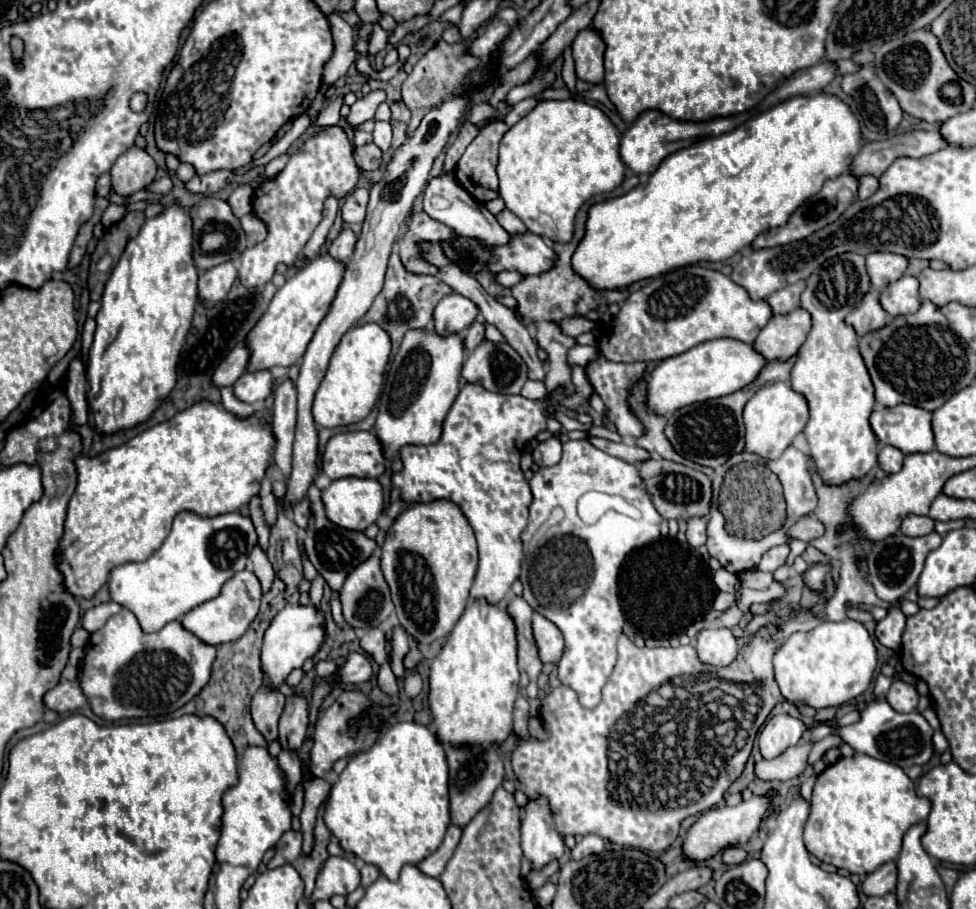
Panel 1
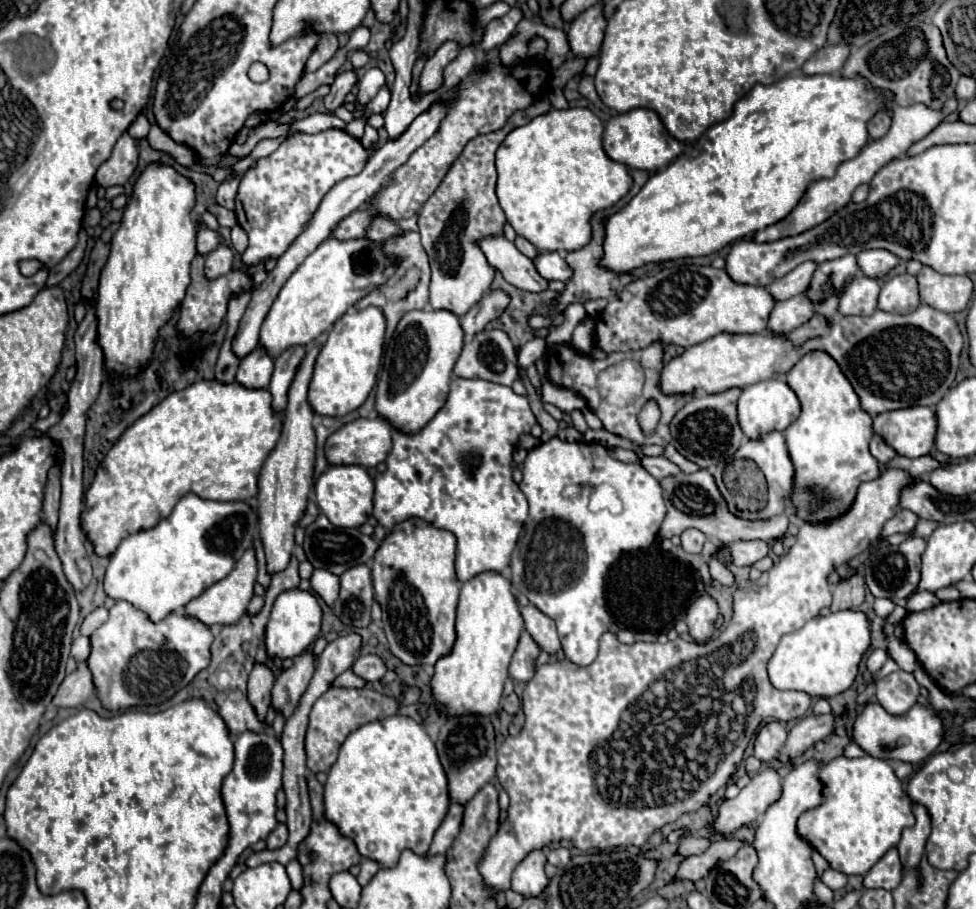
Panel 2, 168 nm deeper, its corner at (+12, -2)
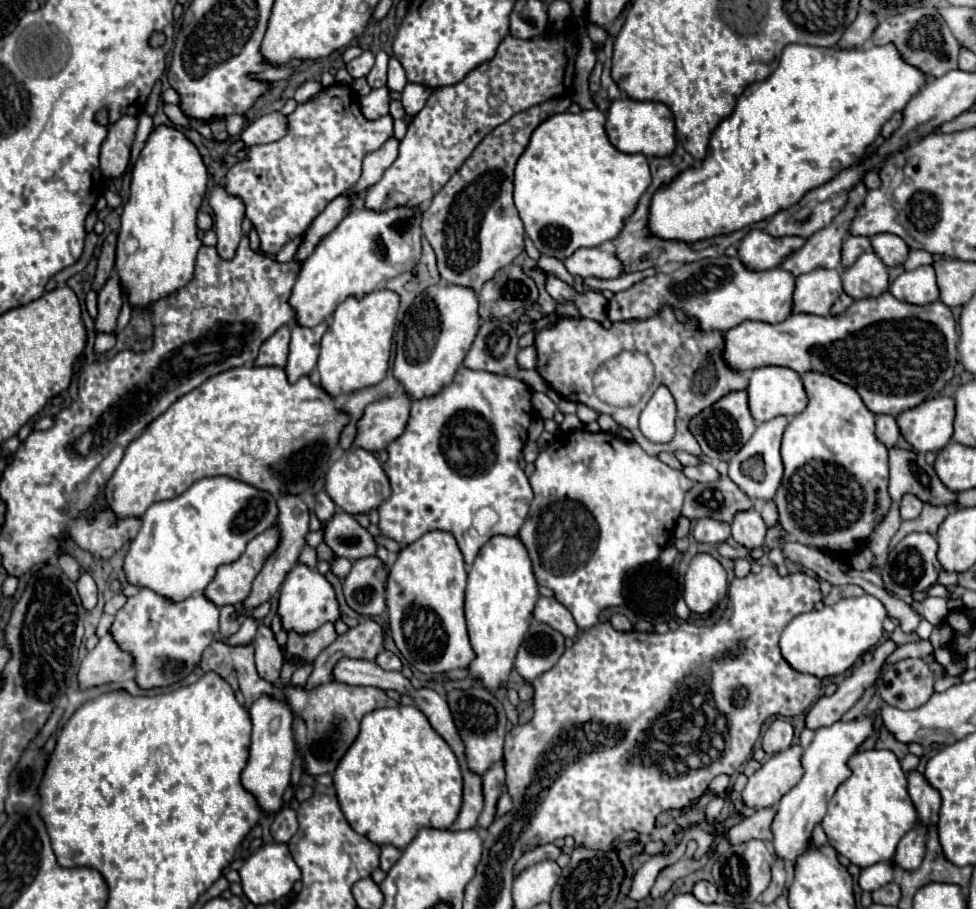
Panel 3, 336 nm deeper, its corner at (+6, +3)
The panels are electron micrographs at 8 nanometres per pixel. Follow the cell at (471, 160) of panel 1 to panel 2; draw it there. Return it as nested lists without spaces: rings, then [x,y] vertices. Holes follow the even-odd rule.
[[[541,97],[531,107],[517,111],[505,123],[503,129],[493,131],[489,135],[477,135],[477,139],[471,139],[465,145],[459,159],[449,169],[449,173],[445,175],[443,183],[421,207],[417,225],[419,225],[421,243],[431,263],[429,301],[433,309],[449,309],[455,315],[463,317],[465,311],[469,311],[469,307],[473,307],[473,303],[477,303],[481,295],[489,291],[491,281],[495,277],[495,267],[489,265],[477,241],[489,235],[503,235],[503,225],[507,223],[505,213],[499,207],[495,195],[495,183],[497,183],[495,151],[513,129],[527,125],[531,119],[539,115],[549,113],[549,109],[551,101],[547,97]]]

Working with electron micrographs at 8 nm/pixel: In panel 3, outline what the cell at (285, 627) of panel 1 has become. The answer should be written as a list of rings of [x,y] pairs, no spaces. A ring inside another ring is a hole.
[[[297,564],[281,584],[277,614],[281,618],[283,630],[295,630],[297,634],[311,634],[311,630],[317,630],[323,626],[323,622],[335,622],[341,616],[331,584],[325,580],[325,576],[307,568],[305,564]]]

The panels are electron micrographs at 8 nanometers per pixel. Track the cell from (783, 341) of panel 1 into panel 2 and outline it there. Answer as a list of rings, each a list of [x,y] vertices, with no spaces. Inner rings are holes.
[[[799,293],[791,299],[777,301],[773,315],[769,315],[769,331],[773,333],[791,333],[799,325],[807,323],[815,315],[813,303],[805,293]]]

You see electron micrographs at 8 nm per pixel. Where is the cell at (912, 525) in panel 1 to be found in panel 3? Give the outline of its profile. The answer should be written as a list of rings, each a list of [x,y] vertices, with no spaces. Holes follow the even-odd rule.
[[[913,494],[903,496],[903,502],[901,502],[901,518],[903,520],[917,518],[921,514],[921,510],[923,510],[923,502],[917,496],[913,496]]]

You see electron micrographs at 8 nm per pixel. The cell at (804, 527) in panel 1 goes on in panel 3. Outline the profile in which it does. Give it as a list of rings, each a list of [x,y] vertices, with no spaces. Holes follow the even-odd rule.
[[[717,462],[715,468],[719,480],[695,482],[685,494],[681,516],[691,522],[699,518],[715,518],[717,522],[731,524],[731,518],[735,518],[739,510],[751,510],[751,506],[755,506],[753,500],[749,500],[727,476],[725,462]]]

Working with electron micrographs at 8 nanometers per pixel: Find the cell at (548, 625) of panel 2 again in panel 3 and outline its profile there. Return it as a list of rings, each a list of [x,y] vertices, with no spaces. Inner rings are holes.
[[[539,598],[533,610],[533,618],[537,622],[551,626],[553,630],[559,630],[565,638],[577,636],[577,624],[571,612],[563,604],[559,604],[555,598]]]

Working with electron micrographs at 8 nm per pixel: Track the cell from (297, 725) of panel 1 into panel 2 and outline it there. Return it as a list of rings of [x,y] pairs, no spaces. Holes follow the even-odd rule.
[[[303,651],[301,655],[293,657],[293,665],[289,669],[283,669],[277,677],[271,693],[271,703],[277,711],[283,711],[285,717],[295,711],[299,697],[303,695],[305,687],[309,685],[309,679],[313,677],[315,663],[317,657],[311,651]]]

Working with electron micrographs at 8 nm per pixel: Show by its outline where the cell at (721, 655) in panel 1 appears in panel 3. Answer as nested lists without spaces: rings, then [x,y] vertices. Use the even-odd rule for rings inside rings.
[[[697,554],[685,572],[683,598],[691,612],[711,612],[727,594],[727,578],[723,566],[709,554]]]

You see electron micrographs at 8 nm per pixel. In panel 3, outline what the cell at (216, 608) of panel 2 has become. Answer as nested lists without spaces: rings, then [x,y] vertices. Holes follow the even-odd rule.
[[[267,528],[265,532],[261,532],[259,536],[255,536],[249,544],[247,544],[247,548],[245,548],[245,552],[241,554],[241,558],[239,560],[235,560],[235,562],[231,562],[231,564],[225,564],[225,566],[219,566],[219,570],[217,570],[217,574],[215,574],[215,578],[209,582],[209,586],[205,588],[205,598],[209,600],[209,602],[215,602],[215,606],[227,606],[227,604],[231,604],[231,606],[237,606],[237,604],[243,604],[245,600],[247,600],[247,594],[251,592],[251,584],[253,584],[253,580],[255,580],[255,576],[259,574],[259,570],[263,568],[263,564],[265,564],[265,560],[273,554],[273,550],[277,548],[277,544],[279,544],[279,532],[277,532],[277,528]]]

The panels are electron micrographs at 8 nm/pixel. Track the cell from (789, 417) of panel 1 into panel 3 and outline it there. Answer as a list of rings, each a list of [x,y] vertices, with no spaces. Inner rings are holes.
[[[765,366],[765,368],[757,368],[751,372],[749,378],[749,386],[747,386],[747,394],[749,394],[749,410],[751,416],[755,418],[755,422],[767,422],[775,416],[797,416],[805,410],[807,406],[807,394],[803,390],[801,384],[801,376],[789,368],[781,368],[781,366]]]

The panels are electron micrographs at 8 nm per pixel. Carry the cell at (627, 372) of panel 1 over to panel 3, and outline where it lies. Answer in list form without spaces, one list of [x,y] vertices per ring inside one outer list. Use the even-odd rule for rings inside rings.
[[[663,308],[659,316],[643,320],[643,322],[615,322],[609,330],[605,330],[599,322],[587,320],[587,318],[559,318],[555,326],[541,330],[535,336],[537,346],[537,370],[545,378],[545,382],[561,394],[565,400],[581,402],[593,408],[595,412],[609,414],[621,428],[627,428],[633,432],[637,444],[651,456],[659,454],[661,450],[673,452],[673,450],[685,450],[693,456],[701,454],[701,448],[697,440],[687,430],[687,422],[699,414],[703,408],[717,402],[721,396],[725,396],[731,390],[745,390],[747,388],[747,374],[733,372],[723,362],[723,338],[721,332],[709,332],[707,334],[707,346],[705,346],[705,332],[699,330],[695,320],[677,322],[675,314],[669,308]],[[625,350],[637,350],[649,356],[649,360],[655,366],[655,382],[653,390],[659,386],[669,386],[675,402],[677,402],[677,432],[675,438],[667,444],[653,444],[651,440],[643,438],[639,430],[639,412],[643,410],[643,402],[637,406],[627,408],[615,408],[607,402],[601,402],[593,392],[593,374],[595,370],[607,360],[613,358]]]

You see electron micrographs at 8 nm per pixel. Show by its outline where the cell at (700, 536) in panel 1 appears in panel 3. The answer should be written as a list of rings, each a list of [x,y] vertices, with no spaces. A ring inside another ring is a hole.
[[[701,518],[693,526],[693,536],[695,536],[697,542],[721,544],[721,542],[725,542],[729,538],[729,526],[717,522],[717,520],[711,520],[711,518]]]

